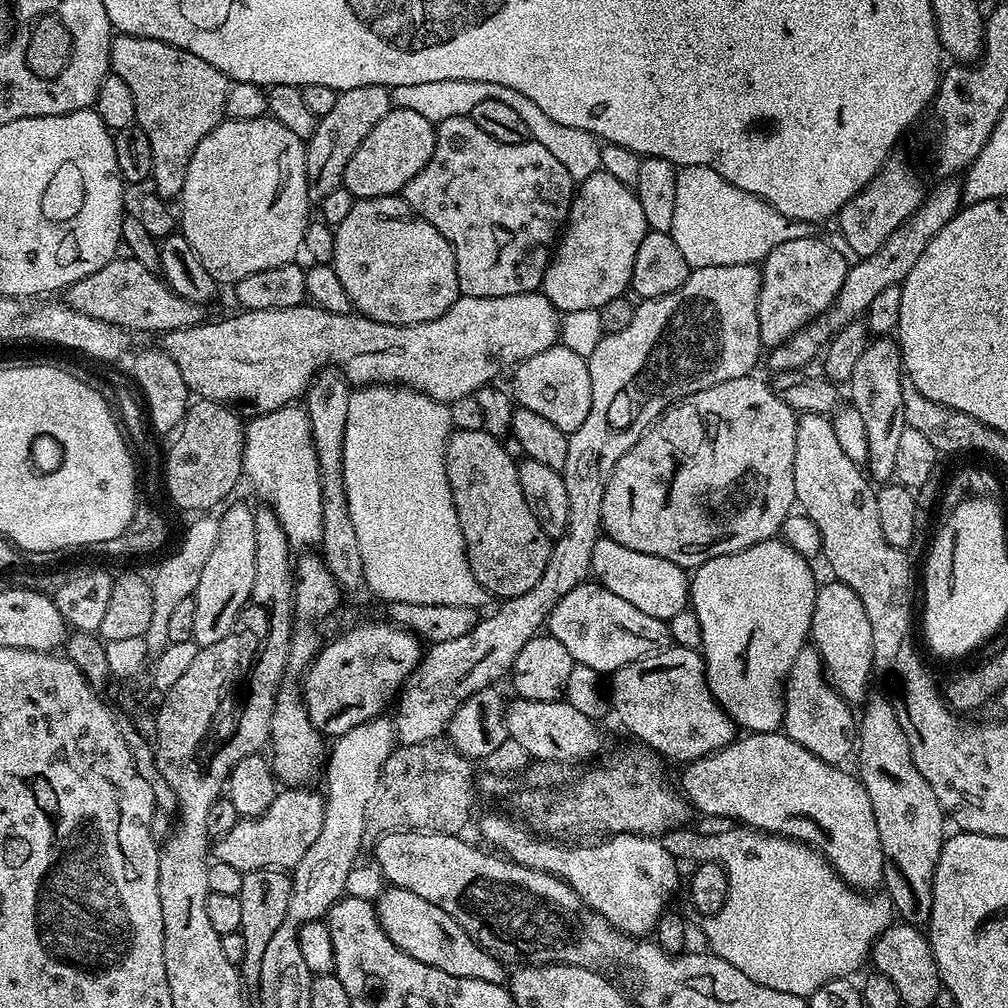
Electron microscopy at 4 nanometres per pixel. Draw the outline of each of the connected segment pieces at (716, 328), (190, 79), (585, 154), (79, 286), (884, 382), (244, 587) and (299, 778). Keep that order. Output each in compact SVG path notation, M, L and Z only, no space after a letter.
M739 264L738 266L702 266L701 268L693 268L689 271L686 282L678 289L665 296L658 298L650 298L649 300L640 300L636 304L634 310L634 318L630 322L630 326L626 326L626 330L618 330L617 332L609 332L601 336L598 346L594 346L594 350L587 356L588 369L590 370L590 390L592 391L592 401L590 402L590 414L586 414L586 422L582 422L582 426L578 430L574 430L568 437L568 453L566 454L566 466L562 470L564 481L566 482L566 494L570 494L570 522L568 528L564 531L564 535L559 537L551 545L549 561L546 562L546 570L542 571L542 578L534 586L530 586L530 590L526 590L526 594L518 594L517 596L507 597L503 601L504 604L497 610L493 616L488 616L481 619L474 626L474 630L470 630L470 634L462 634L462 638L453 638L450 642L442 642L441 644L431 645L421 655L420 665L408 675L408 681L404 683L402 691L398 696L398 705L396 716L394 715L394 723L396 728L396 739L401 745L417 744L418 742L426 742L427 740L435 740L448 727L448 721L452 719L454 713L460 709L462 702L466 702L478 690L495 685L496 679L499 676L507 677L512 670L514 658L518 658L518 650L522 650L522 646L526 646L526 642L530 642L532 636L537 635L545 627L548 615L554 610L554 606L558 606L558 602L562 602L562 598L566 598L566 594L570 594L570 590L574 590L579 584L585 583L589 579L592 571L592 555L594 554L594 542L600 539L602 535L602 506L604 505L604 495L606 494L606 486L610 482L610 474L614 470L614 466L618 466L618 458L622 458L622 454L626 454L626 450L630 450L630 446L634 446L672 407L676 401L686 398L690 394L694 394L698 390L706 390L710 386L714 386L718 382L726 382L730 378L742 378L749 375L753 371L752 368L756 363L761 363L762 360L762 345L760 342L760 327L758 326L758 300L760 298L760 268L754 264Z
M113 35L108 63L111 75L122 78L122 82L130 86L134 94L136 123L146 130L146 138L150 138L150 155L154 158L150 180L156 183L155 195L169 202L175 201L186 182L186 166L190 166L190 158L198 142L202 142L202 138L206 138L206 134L210 134L210 130L217 128L221 120L225 119L224 107L230 81L227 76L214 70L210 62L198 58L198 54L190 54L190 50L141 36Z
M447 80L446 82L418 82L418 86L398 86L391 89L391 94L395 107L415 110L416 113L422 114L422 118L426 118L435 125L442 123L446 118L471 117L474 106L478 106L478 102L482 102L485 98L498 98L498 102L507 102L525 120L526 130L531 140L536 144L546 146L546 150L550 150L550 154L554 154L554 158L558 158L558 162L562 162L562 166L566 166L566 174L570 174L573 182L585 180L590 178L590 174L601 171L600 149L602 144L597 137L586 130L578 130L578 126L562 126L562 122L554 122L554 118L549 118L536 103L530 102L530 98L525 98L523 94L518 94L518 90L510 90L506 86L498 86L494 82Z
M111 260L102 270L94 270L86 278L74 282L66 290L68 307L110 322L114 326L135 332L173 332L179 328L193 328L196 324L205 323L205 305L195 304L182 298L173 288L169 288L156 272L146 270L137 260Z
M876 338L862 350L862 358L858 358L858 366L854 366L854 374L850 381L852 387L851 407L858 410L862 423L866 426L866 446L868 462L866 472L873 481L888 482L896 475L898 462L898 445L902 430L906 427L902 410L902 375L900 363L900 346L892 338Z
M244 504L227 508L219 513L218 542L214 542L214 550L210 550L210 558L206 558L206 566L202 566L202 574L198 574L198 586L194 593L196 605L192 640L198 642L200 648L214 646L214 642L222 642L222 638L228 636L237 621L241 619L240 611L243 610L244 604L246 608L251 601L254 590L256 513Z
M285 683L276 695L270 741L270 763L277 781L284 786L315 785L315 780L321 779L326 763L326 744L324 746L323 742L325 743L322 733L316 728L306 710L301 689L297 685L295 688L294 685Z

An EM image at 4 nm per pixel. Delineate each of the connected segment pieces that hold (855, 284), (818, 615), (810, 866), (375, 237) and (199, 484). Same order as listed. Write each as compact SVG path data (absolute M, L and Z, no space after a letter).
M944 178L939 181L940 185L936 189L929 191L924 199L920 201L919 208L914 210L914 214L905 222L900 224L886 242L874 254L857 259L851 265L842 282L842 290L834 298L834 302L824 315L811 320L802 330L798 330L786 342L782 342L776 348L771 349L766 356L766 364L773 368L773 373L796 372L804 368L812 359L819 357L827 349L835 333L841 332L846 326L850 326L867 313L870 302L886 290L886 286L903 284L906 274L914 270L918 258L922 258L926 246L930 246L930 238L950 222L962 207L962 184L956 178Z
M835 578L829 581L829 584L821 583L816 589L810 640L820 652L829 684L850 705L856 706L869 695L868 675L871 677L874 672L870 618L866 618L862 598L858 598L850 586Z
M734 826L726 830L724 834L716 834L714 837L700 836L692 834L688 844L697 852L701 861L715 861L724 868L728 876L728 885L726 886L726 900L722 908L718 910L715 916L707 917L704 923L704 936L708 939L707 947L712 955L718 958L726 958L730 966L738 966L746 978L754 978L762 986L770 986L770 990L782 990L782 994L794 994L805 998L814 994L818 986L822 986L831 980L851 977L851 972L859 970L869 959L872 943L879 938L887 928L891 928L894 923L894 913L892 903L887 895L876 894L873 900L867 900L865 893L860 890L853 890L839 874L832 869L832 865L816 851L815 848L809 848L807 844L802 844L798 840L789 840L786 836L774 836L770 832L758 832L754 828L747 826Z
M403 195L383 196L382 198L353 199L346 218L334 228L334 274L346 290L352 308L366 318L379 324L406 326L430 322L442 318L450 306L459 300L462 293L458 286L458 270L454 250L426 218L422 218L404 200Z
M197 399L189 403L188 412L175 433L176 441L166 448L163 461L163 484L171 507L196 512L192 514L219 509L225 503L223 500L235 490L236 483L242 480L246 424L231 410L227 403L219 400Z

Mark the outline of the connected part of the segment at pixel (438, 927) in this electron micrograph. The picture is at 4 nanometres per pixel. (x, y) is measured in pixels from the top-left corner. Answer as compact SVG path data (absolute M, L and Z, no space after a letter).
M388 886L375 901L375 906L382 930L386 930L390 942L394 942L398 950L410 954L410 958L418 958L418 962L426 962L426 966L446 970L446 974L454 974L458 978L505 983L505 965L500 957L493 956L487 948L481 948L454 918L450 918L450 914L446 914L446 910L426 902L426 898L418 898L418 894L405 888Z

